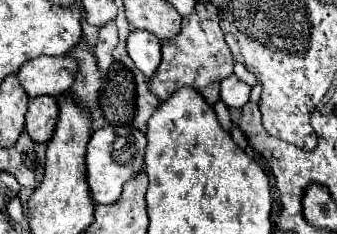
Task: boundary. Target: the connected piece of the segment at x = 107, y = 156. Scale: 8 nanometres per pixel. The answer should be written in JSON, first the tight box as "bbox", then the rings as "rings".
{"bbox":[87,125,147,205],"rings":[[[105,125],[97,129],[87,145],[87,183],[95,203],[111,205],[119,199],[123,185],[145,169],[147,139],[139,129],[125,125]]]}

